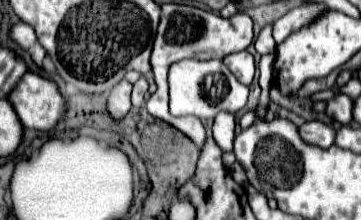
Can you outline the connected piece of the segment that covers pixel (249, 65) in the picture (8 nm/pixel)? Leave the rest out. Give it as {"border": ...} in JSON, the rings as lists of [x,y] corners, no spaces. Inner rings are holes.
{"border":[[[238,51],[238,53],[230,53],[224,59],[224,65],[234,73],[234,77],[242,83],[242,85],[250,85],[254,79],[254,57],[248,51]]]}

